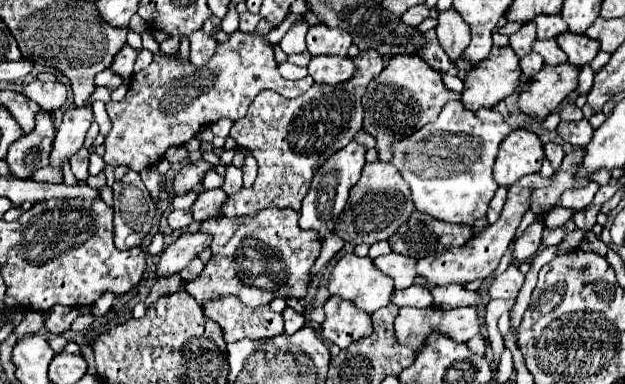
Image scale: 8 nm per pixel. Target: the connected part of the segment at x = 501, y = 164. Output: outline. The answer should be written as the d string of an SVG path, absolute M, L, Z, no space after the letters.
M515 129L501 141L493 177L499 185L511 187L523 175L535 173L541 167L543 157L545 151L541 139L527 129Z

